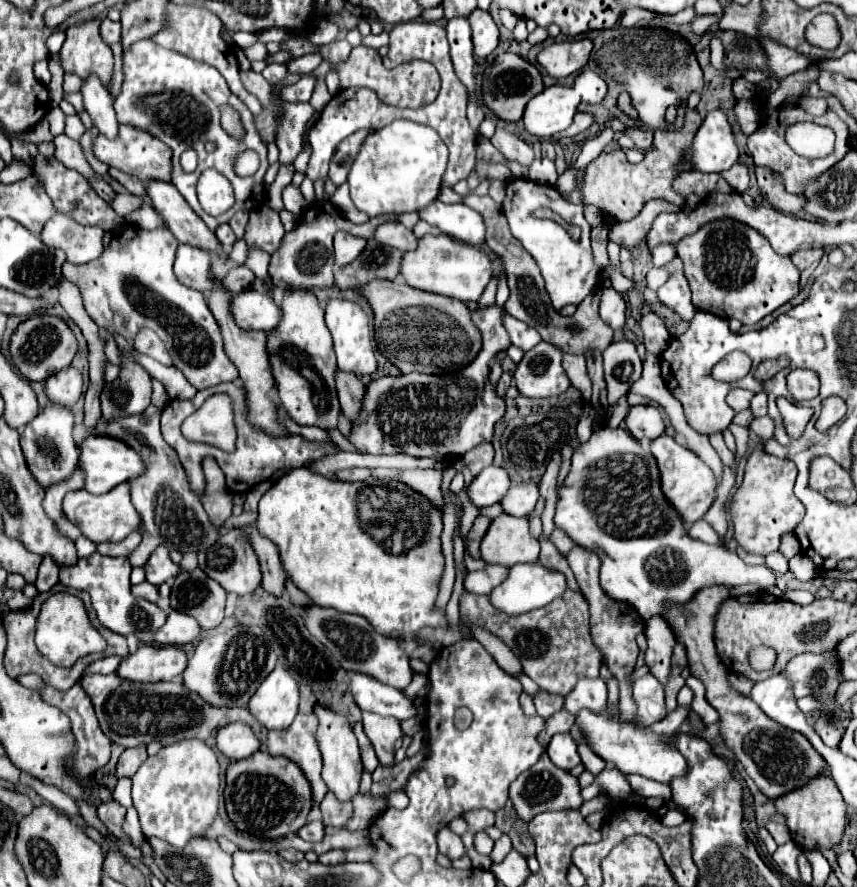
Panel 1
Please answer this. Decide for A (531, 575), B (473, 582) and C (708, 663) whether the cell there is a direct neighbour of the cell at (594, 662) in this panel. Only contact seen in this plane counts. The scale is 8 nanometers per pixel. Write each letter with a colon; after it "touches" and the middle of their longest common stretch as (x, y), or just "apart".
A: touches (524, 612)
B: touches (475, 593)
C: apart

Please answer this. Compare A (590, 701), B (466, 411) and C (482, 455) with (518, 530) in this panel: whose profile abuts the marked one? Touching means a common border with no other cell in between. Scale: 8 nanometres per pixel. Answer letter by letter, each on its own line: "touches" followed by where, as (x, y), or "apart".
A: apart
B: apart
C: apart

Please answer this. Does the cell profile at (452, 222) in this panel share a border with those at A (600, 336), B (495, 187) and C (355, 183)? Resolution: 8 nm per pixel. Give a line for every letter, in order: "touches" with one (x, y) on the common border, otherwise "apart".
A: touches (482, 220)
B: apart
C: touches (427, 205)

